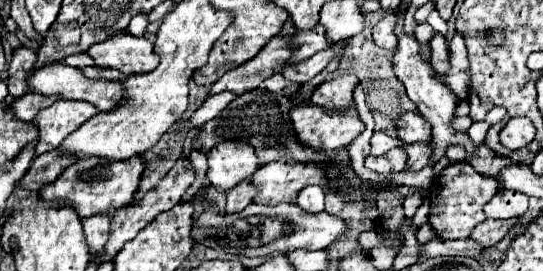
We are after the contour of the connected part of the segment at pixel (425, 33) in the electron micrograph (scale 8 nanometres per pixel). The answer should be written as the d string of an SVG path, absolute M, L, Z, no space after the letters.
M422 23L422 25L418 25L418 27L416 27L414 35L416 35L416 39L418 39L420 43L428 45L428 43L432 41L432 35L436 35L436 31L434 31L428 23Z

